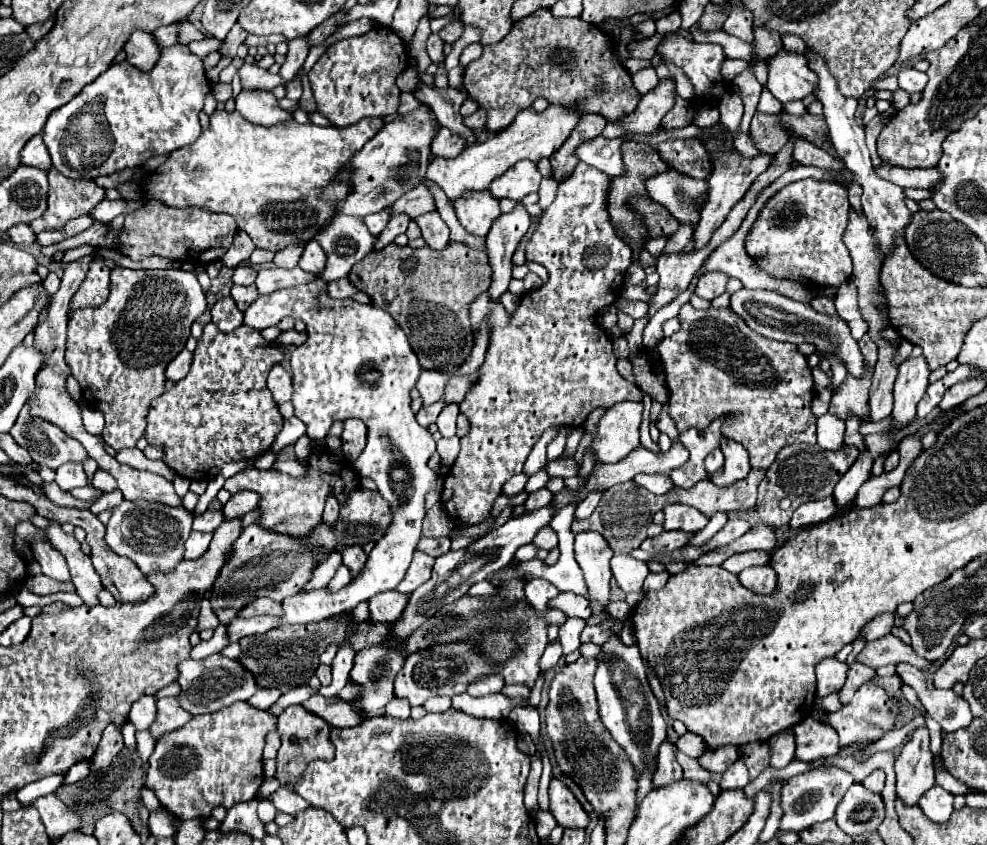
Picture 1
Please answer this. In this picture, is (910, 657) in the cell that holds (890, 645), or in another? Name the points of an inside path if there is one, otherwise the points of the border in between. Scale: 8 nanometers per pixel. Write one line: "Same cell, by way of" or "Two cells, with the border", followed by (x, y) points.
Same cell, by way of (900, 651)

